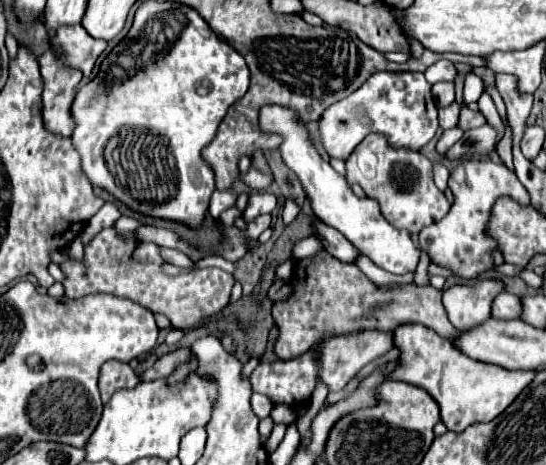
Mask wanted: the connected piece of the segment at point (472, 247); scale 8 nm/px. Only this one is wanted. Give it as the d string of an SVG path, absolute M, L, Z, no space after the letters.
M468 161L466 165L454 169L448 179L448 187L454 193L454 205L442 221L420 231L420 249L428 253L432 263L448 269L452 275L464 281L472 281L494 267L492 251L498 249L498 243L488 237L486 229L496 199L510 197L520 205L528 205L530 195L512 171L500 165L492 165L492 161Z

